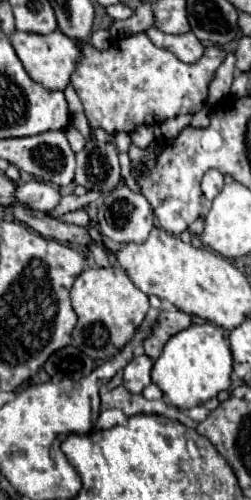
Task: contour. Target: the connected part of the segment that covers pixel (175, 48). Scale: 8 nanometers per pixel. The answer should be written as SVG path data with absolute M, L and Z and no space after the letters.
M156 27L148 29L146 33L150 35L150 39L156 47L168 49L170 53L174 53L184 63L196 63L204 55L204 45L198 41L198 37L194 33L166 35L166 33L158 31Z

